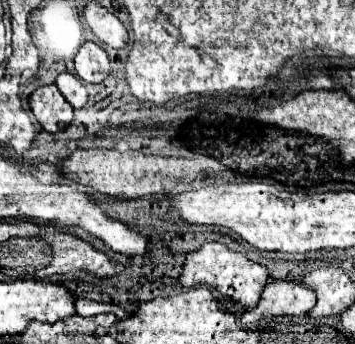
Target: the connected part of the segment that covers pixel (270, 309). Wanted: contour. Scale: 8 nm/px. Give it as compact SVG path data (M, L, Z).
M270 280L262 292L262 298L256 308L244 312L242 322L250 324L260 320L260 316L298 316L310 312L314 306L314 290L304 286L302 282L288 280Z

